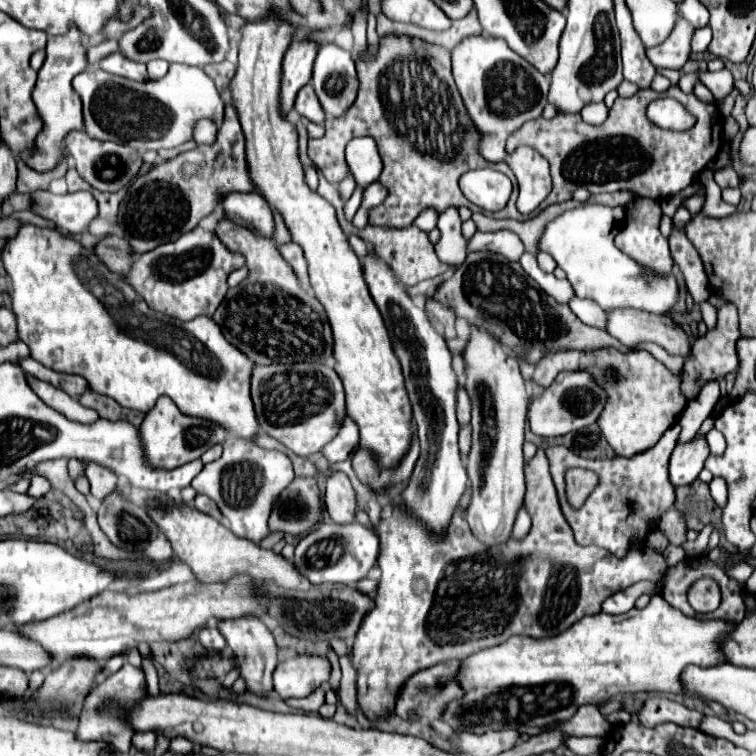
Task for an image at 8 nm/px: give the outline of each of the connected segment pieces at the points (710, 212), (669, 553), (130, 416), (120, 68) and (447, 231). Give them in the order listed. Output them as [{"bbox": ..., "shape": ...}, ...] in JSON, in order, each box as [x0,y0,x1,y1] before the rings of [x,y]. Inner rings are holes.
[{"bbox":[701,172,739,218],"shape":[[[703,172],[703,174],[701,174],[701,184],[703,184],[705,190],[707,190],[707,200],[705,200],[705,204],[703,204],[703,212],[705,212],[707,216],[725,218],[725,216],[735,214],[735,212],[739,210],[737,206],[729,206],[729,204],[725,204],[725,202],[721,200],[721,190],[719,190],[719,186],[715,184],[711,172]]]},{"bbox":[663,545,686,566],"shape":[[[668,545],[668,547],[663,552],[665,556],[666,563],[670,566],[675,566],[682,560],[686,558],[686,553],[681,547],[675,545]]]},{"bbox":[79,390,145,426],"shape":[[[87,390],[87,392],[79,398],[79,402],[81,402],[83,406],[93,408],[101,418],[111,420],[111,422],[127,420],[127,422],[131,422],[133,426],[141,426],[141,422],[143,422],[143,418],[145,418],[145,414],[135,412],[135,410],[127,410],[127,408],[119,406],[115,400],[111,400],[111,398],[107,398],[107,396],[101,396],[101,394],[93,392],[93,390]]]},{"bbox":[99,52,147,80],"shape":[[[113,52],[109,56],[105,56],[101,62],[99,62],[99,68],[109,72],[109,74],[117,74],[117,76],[123,76],[123,78],[129,78],[129,80],[147,80],[147,68],[145,64],[137,64],[137,62],[131,62],[127,60],[121,52]]]},{"bbox":[435,208,467,264],"shape":[[[447,208],[443,214],[439,214],[437,228],[441,232],[439,242],[435,244],[435,252],[441,262],[445,264],[459,264],[465,260],[465,246],[467,240],[461,234],[461,218],[457,208]]]}]

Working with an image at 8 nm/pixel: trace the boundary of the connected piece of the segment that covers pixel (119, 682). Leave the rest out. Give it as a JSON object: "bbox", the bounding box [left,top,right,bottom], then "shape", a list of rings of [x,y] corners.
{"bbox":[75,664,145,752],"shape":[[[123,664],[123,668],[119,672],[107,676],[103,682],[99,682],[85,698],[85,704],[79,714],[79,724],[75,730],[77,740],[87,740],[87,742],[97,740],[97,742],[105,742],[107,746],[113,746],[117,752],[129,752],[133,730],[131,730],[131,724],[125,720],[125,716],[143,696],[145,696],[143,670],[139,670],[131,664]]]}

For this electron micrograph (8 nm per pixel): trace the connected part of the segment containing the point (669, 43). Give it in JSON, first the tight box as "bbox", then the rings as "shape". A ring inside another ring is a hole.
{"bbox":[647,20,693,70],"shape":[[[679,20],[675,30],[663,44],[647,50],[647,58],[655,68],[679,70],[689,58],[691,36],[693,36],[693,26],[687,24],[685,20]]]}

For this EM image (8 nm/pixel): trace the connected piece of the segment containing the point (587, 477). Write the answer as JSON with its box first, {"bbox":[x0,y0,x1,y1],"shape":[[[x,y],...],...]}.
{"bbox":[567,470,597,508],"shape":[[[569,470],[567,472],[567,498],[573,508],[579,508],[589,496],[589,492],[597,486],[597,476],[589,470]]]}

